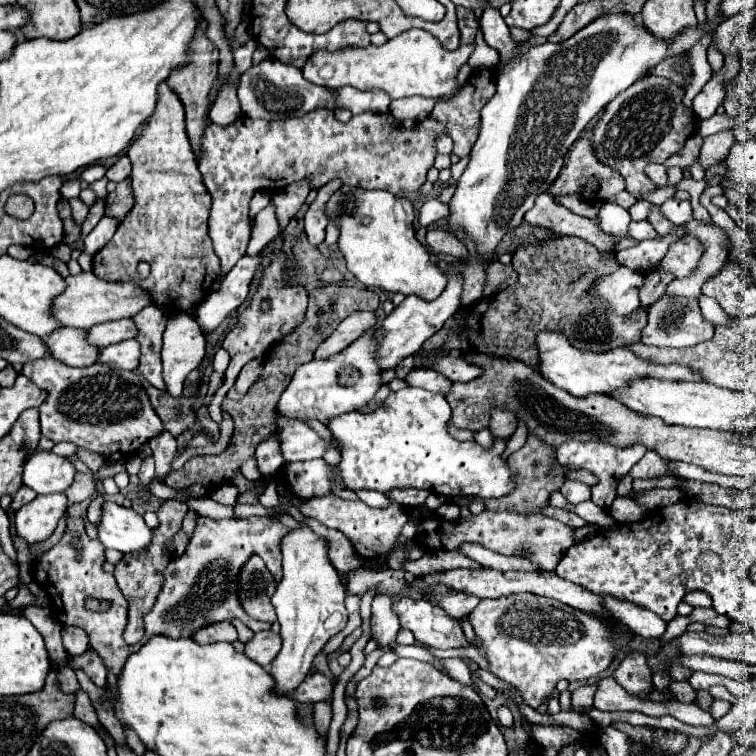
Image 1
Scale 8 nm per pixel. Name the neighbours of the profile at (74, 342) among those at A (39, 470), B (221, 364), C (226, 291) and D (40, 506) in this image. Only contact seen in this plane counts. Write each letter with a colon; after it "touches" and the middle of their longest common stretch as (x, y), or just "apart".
A: apart
B: apart
C: apart
D: apart

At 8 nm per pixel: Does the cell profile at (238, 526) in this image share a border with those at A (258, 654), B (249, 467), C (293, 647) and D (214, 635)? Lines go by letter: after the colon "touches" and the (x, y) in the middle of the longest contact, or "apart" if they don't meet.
A: touches (262, 630)
B: apart
C: touches (281, 556)
D: touches (210, 625)

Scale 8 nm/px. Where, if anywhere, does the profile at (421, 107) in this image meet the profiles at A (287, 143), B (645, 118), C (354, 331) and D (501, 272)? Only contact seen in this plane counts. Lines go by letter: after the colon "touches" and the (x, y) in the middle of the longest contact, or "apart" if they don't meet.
A: touches (395, 116)
B: apart
C: apart
D: apart

